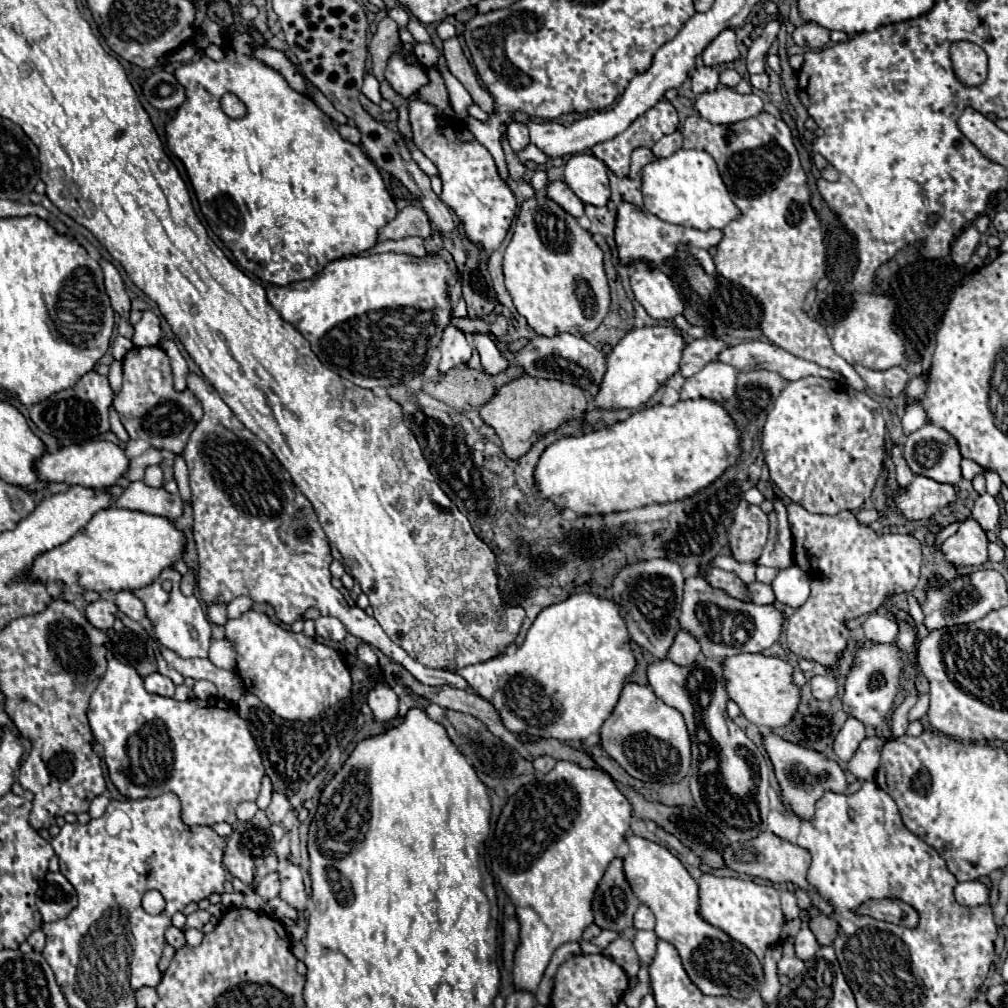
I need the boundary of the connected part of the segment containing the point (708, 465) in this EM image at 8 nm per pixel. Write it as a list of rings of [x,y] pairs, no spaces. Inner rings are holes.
[[[687,399],[687,401],[677,401],[673,407],[667,407],[667,405],[653,405],[651,409],[643,409],[643,411],[637,411],[633,413],[629,419],[625,421],[619,421],[619,423],[613,423],[601,431],[593,431],[593,433],[587,433],[583,437],[565,437],[565,439],[559,439],[557,443],[549,445],[541,459],[539,459],[539,465],[535,469],[535,481],[537,481],[537,487],[539,487],[539,493],[547,499],[551,499],[555,505],[559,501],[563,501],[563,507],[565,509],[573,509],[577,513],[613,513],[613,511],[627,511],[627,509],[635,509],[635,507],[643,507],[643,505],[651,505],[651,503],[667,503],[667,501],[679,501],[679,499],[685,499],[693,493],[697,493],[699,489],[711,485],[719,475],[723,475],[731,465],[737,463],[741,455],[741,433],[735,425],[735,421],[731,419],[731,415],[727,413],[727,409],[721,405],[721,403],[715,403],[715,401],[709,401],[709,399]]]

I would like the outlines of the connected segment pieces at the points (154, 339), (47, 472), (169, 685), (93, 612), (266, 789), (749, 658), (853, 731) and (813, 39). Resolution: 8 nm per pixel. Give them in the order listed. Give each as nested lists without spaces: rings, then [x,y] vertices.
[[[145,309],[143,319],[135,325],[135,333],[131,337],[135,347],[145,347],[145,345],[157,345],[161,339],[161,327],[159,327],[159,317]]]
[[[91,441],[83,445],[69,445],[55,453],[43,453],[35,461],[35,471],[37,477],[45,483],[67,483],[91,489],[109,489],[127,471],[127,465],[129,461],[121,447],[109,441]]]
[[[153,673],[153,675],[145,677],[145,689],[147,689],[149,693],[155,693],[155,695],[173,697],[173,693],[175,693],[175,683],[173,683],[167,675]]]
[[[99,597],[97,601],[91,601],[87,603],[87,609],[85,609],[85,615],[87,619],[97,627],[97,629],[111,629],[113,627],[113,621],[115,621],[115,613],[117,613],[117,605],[113,605],[113,601],[109,599],[103,599]]]
[[[265,775],[265,777],[263,777],[263,785],[261,785],[261,793],[259,793],[259,797],[257,797],[257,807],[259,807],[259,809],[265,809],[265,807],[269,805],[269,801],[271,801],[271,781],[269,781],[269,777]]]
[[[741,653],[723,661],[723,677],[729,697],[739,705],[741,713],[759,727],[779,729],[789,725],[801,701],[801,689],[793,681],[793,667],[779,657],[765,657],[761,653]]]
[[[849,717],[835,737],[833,749],[841,761],[849,761],[853,753],[859,749],[859,743],[865,739],[865,725],[855,717]]]
[[[803,23],[801,27],[797,27],[793,31],[793,41],[799,45],[799,47],[809,47],[809,49],[823,49],[825,45],[829,45],[829,35],[831,31],[817,25],[817,23]]]

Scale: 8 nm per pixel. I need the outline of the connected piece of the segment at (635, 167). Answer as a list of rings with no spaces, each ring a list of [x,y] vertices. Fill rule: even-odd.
[[[639,147],[633,151],[631,155],[631,169],[629,169],[629,179],[637,179],[641,175],[641,169],[653,159],[653,153],[651,149],[645,149],[645,147]]]

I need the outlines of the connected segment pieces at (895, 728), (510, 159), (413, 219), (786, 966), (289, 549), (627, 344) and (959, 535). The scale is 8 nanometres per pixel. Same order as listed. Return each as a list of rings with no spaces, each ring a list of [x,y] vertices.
[[[907,696],[903,702],[894,710],[891,726],[891,731],[894,737],[900,737],[905,734],[909,725],[908,712],[916,702],[917,696]]]
[[[503,135],[501,137],[501,145],[503,145],[503,151],[505,151],[505,159],[507,159],[507,167],[509,167],[509,175],[511,175],[511,179],[513,181],[517,181],[517,179],[521,179],[523,175],[525,175],[525,165],[517,159],[517,155],[515,155],[515,151],[509,147],[509,141],[507,141],[507,135]]]
[[[413,205],[399,211],[399,215],[393,221],[381,227],[377,241],[389,241],[389,239],[397,241],[397,239],[405,239],[411,235],[417,235],[423,239],[431,235],[431,225],[429,225],[427,215],[423,213],[423,209],[413,207]]]
[[[785,943],[783,945],[783,957],[777,963],[777,969],[779,969],[779,975],[787,975],[787,977],[795,977],[805,969],[803,961],[795,955],[793,943]]]
[[[189,373],[187,387],[197,395],[205,411],[203,419],[197,423],[183,451],[183,457],[189,467],[189,481],[191,481],[191,493],[193,493],[193,517],[195,517],[193,535],[195,535],[197,553],[199,553],[197,581],[199,581],[201,599],[207,605],[211,605],[217,597],[221,597],[223,603],[229,603],[231,599],[239,595],[247,595],[255,603],[273,605],[277,619],[285,623],[293,623],[309,607],[317,607],[321,615],[337,617],[351,635],[371,643],[373,647],[383,651],[389,659],[403,665],[423,685],[431,685],[431,687],[449,685],[449,687],[471,691],[469,685],[465,685],[465,679],[461,675],[421,665],[417,659],[409,657],[405,649],[395,645],[373,617],[369,617],[359,607],[347,605],[345,597],[331,585],[329,565],[333,557],[329,551],[327,535],[321,529],[311,503],[307,499],[305,501],[297,499],[293,487],[285,481],[281,473],[281,465],[275,459],[273,451],[233,415],[233,411],[223,403],[219,393],[205,379]]]
[[[653,325],[653,327],[631,329],[607,357],[607,373],[603,377],[595,403],[599,407],[615,405],[617,409],[623,409],[623,407],[637,409],[639,405],[645,405],[653,397],[653,393],[671,375],[679,371],[681,353],[685,345],[687,345],[685,335],[673,325]]]
[[[967,519],[961,523],[959,531],[949,537],[941,551],[947,563],[955,567],[971,567],[971,565],[985,565],[987,563],[987,537],[985,531],[973,521]]]

